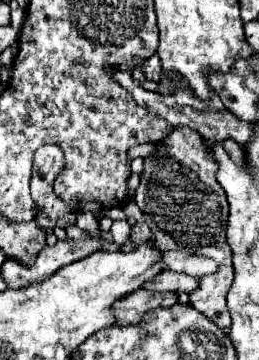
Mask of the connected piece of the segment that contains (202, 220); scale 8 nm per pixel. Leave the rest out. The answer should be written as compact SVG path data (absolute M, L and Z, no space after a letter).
M173 128L165 140L167 146L159 148L155 156L145 160L141 184L133 196L153 232L159 250L181 250L187 254L203 254L219 264L219 272L203 276L199 290L191 294L191 306L213 320L223 332L231 326L225 296L233 280L231 250L225 238L227 228L227 198L215 180L215 162L207 156L203 140L191 128Z

